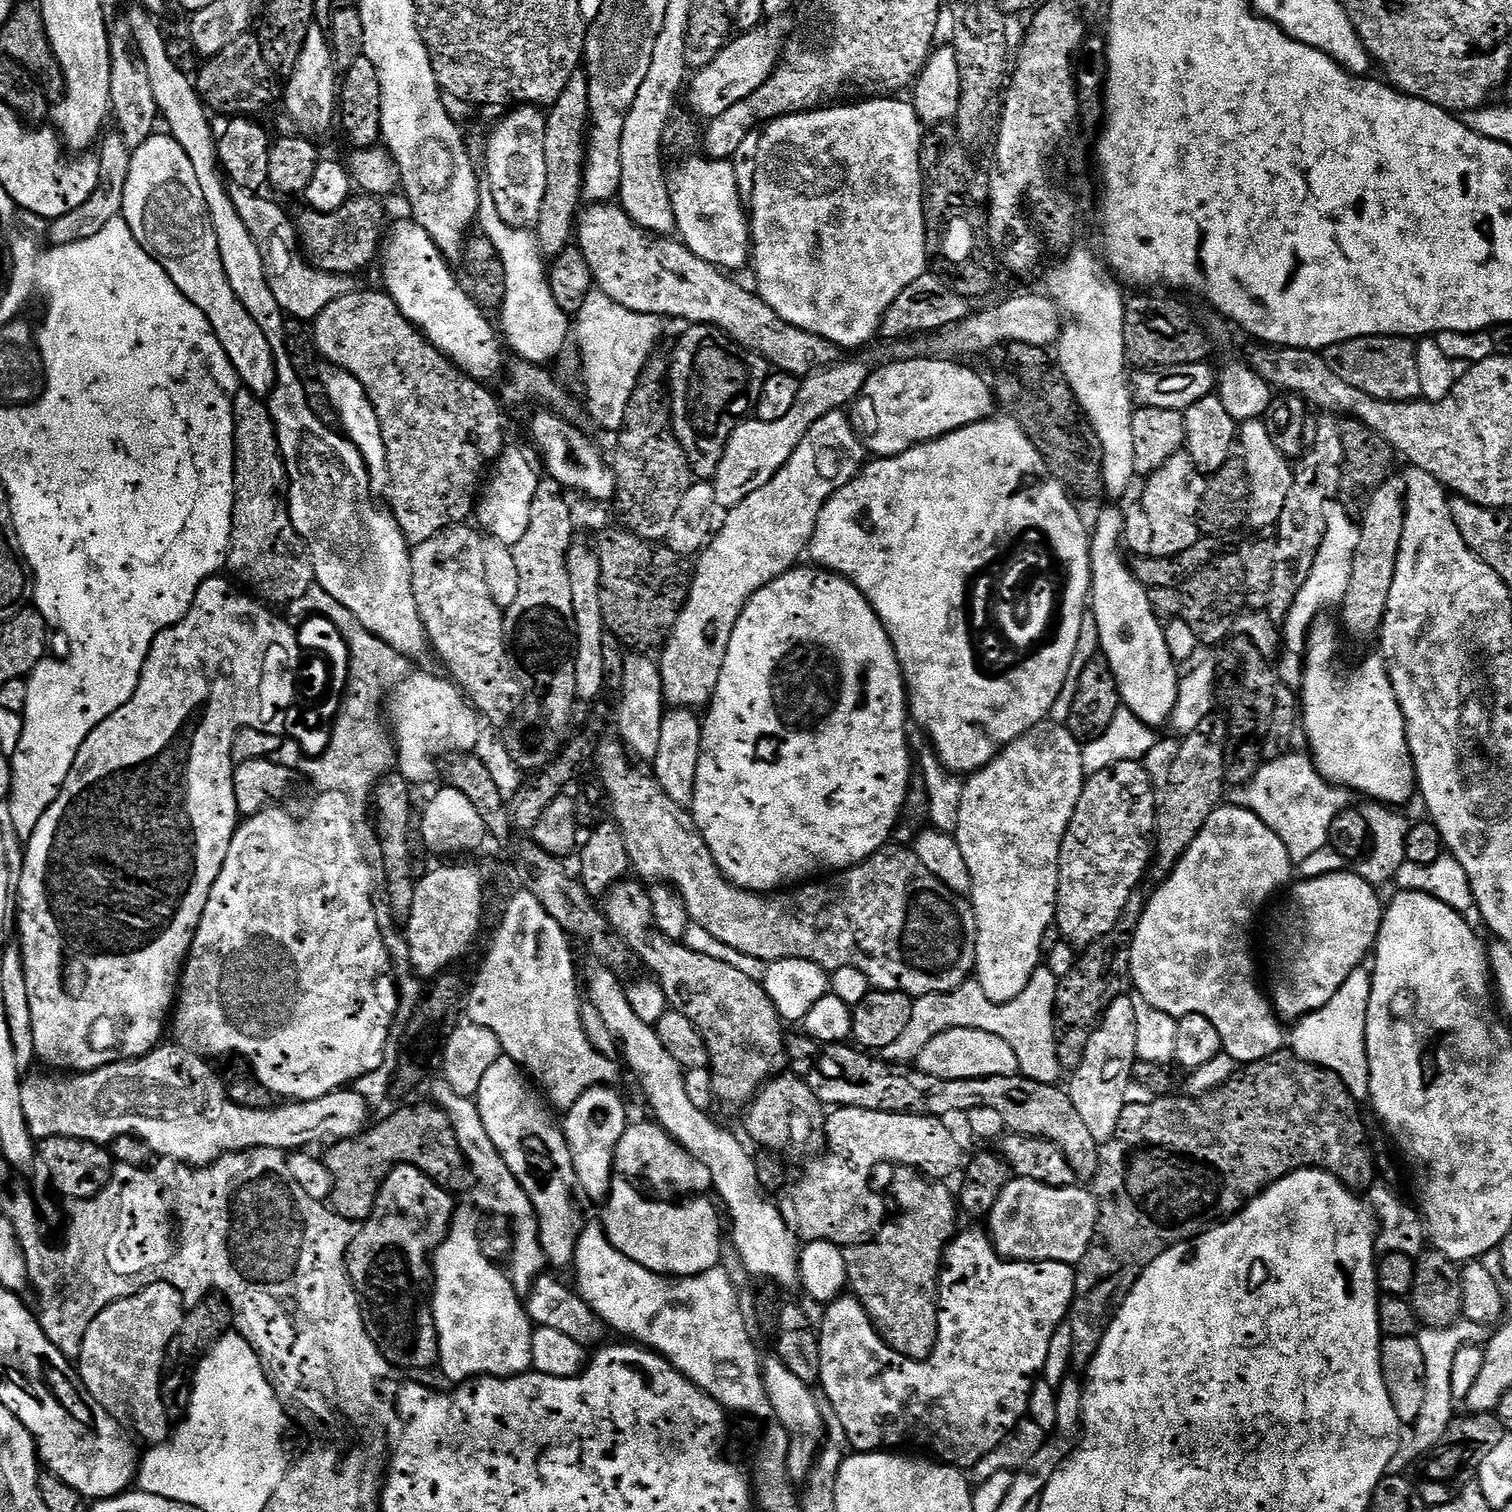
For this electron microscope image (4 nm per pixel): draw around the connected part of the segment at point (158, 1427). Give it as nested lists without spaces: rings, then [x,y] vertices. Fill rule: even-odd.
[[[165,1283],[150,1285],[149,1288],[142,1289],[133,1296],[122,1297],[120,1301],[115,1301],[112,1305],[106,1306],[105,1309],[90,1322],[89,1329],[86,1330],[84,1341],[81,1344],[81,1354],[78,1359],[78,1375],[81,1384],[83,1384],[85,1390],[89,1392],[89,1394],[92,1395],[92,1397],[98,1401],[125,1430],[131,1433],[137,1441],[145,1440],[145,1445],[148,1446],[158,1445],[163,1442],[163,1440],[167,1440],[170,1435],[170,1424],[168,1428],[169,1409],[166,1407],[162,1397],[160,1397],[160,1386],[162,1377],[166,1372],[166,1369],[164,1369],[164,1360],[166,1361],[166,1357],[168,1356],[168,1347],[170,1346],[172,1339],[179,1334],[185,1315],[186,1309],[184,1307],[184,1300],[180,1292],[175,1289],[174,1286]]]

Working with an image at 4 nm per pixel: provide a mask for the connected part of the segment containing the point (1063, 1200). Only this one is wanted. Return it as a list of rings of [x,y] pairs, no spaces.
[[[1009,1179],[1008,1185],[1002,1190],[994,1210],[986,1217],[986,1228],[992,1238],[992,1245],[996,1253],[1010,1260],[1053,1260],[1063,1264],[1077,1265],[1082,1254],[1092,1244],[1096,1220],[1100,1212],[1096,1208],[1096,1198],[1091,1191],[1084,1186],[1071,1188],[1055,1188],[1046,1186],[1042,1182],[1033,1180]]]

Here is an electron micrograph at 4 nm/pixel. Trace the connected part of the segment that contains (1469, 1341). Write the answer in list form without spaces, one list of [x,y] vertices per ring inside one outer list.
[[[1459,1319],[1450,1327],[1446,1328],[1425,1328],[1423,1327],[1416,1336],[1420,1347],[1422,1347],[1424,1362],[1424,1389],[1426,1398],[1422,1402],[1422,1414],[1417,1418],[1416,1423],[1420,1425],[1420,1440],[1428,1440],[1428,1436],[1443,1436],[1445,1430],[1451,1424],[1455,1413],[1453,1402],[1456,1393],[1450,1384],[1450,1377],[1453,1374],[1454,1358],[1458,1350],[1469,1346],[1485,1345],[1490,1337],[1489,1329],[1473,1320]]]

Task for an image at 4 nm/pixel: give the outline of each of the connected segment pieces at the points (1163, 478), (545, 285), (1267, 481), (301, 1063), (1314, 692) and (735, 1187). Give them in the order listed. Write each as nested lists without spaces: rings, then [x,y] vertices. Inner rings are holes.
[[[1182,450],[1178,451],[1170,458],[1166,458],[1166,462],[1162,462],[1162,466],[1158,466],[1158,470],[1154,470],[1152,475],[1147,477],[1150,486],[1142,486],[1142,488],[1150,488],[1150,490],[1142,490],[1142,503],[1146,514],[1150,517],[1152,529],[1154,529],[1153,556],[1182,554],[1182,550],[1190,550],[1190,546],[1194,546],[1194,542],[1198,542],[1201,538],[1200,503],[1202,502],[1206,476],[1198,466],[1188,466],[1188,463],[1186,460],[1182,460]]]
[[[495,206],[489,207],[487,212],[479,217],[478,224],[479,227],[482,226],[482,234],[490,238],[490,242],[493,242],[494,248],[498,250],[506,278],[504,302],[498,309],[498,324],[502,329],[503,339],[509,349],[517,348],[525,361],[541,366],[551,365],[551,360],[559,361],[564,350],[569,347],[569,313],[564,312],[558,302],[554,302],[554,294],[549,285],[546,266],[542,264],[544,260],[535,233],[531,229],[512,227],[505,223]]]
[[[1263,419],[1243,421],[1238,428],[1238,444],[1241,449],[1244,447],[1242,463],[1248,470],[1250,486],[1247,527],[1275,529],[1276,523],[1282,518],[1282,506],[1286,506],[1286,494],[1290,494],[1293,465],[1289,457],[1282,455],[1278,446],[1274,446],[1270,434],[1266,434]]]
[[[325,792],[319,793],[320,797],[312,804],[312,809],[305,814],[301,820],[295,820],[286,809],[280,808],[284,806],[269,806],[260,812],[257,816],[247,817],[237,827],[234,838],[230,842],[230,854],[226,854],[226,862],[222,866],[222,870],[218,874],[218,882],[214,882],[214,890],[210,890],[210,898],[206,902],[206,910],[202,914],[202,922],[196,931],[196,937],[192,943],[192,948],[188,952],[188,959],[184,962],[184,970],[180,978],[180,987],[178,989],[178,999],[174,1005],[174,1024],[176,1020],[176,1036],[175,1039],[183,1044],[185,1048],[192,1049],[193,1052],[200,1053],[205,1058],[213,1058],[212,1056],[228,1056],[231,1052],[237,1052],[240,1056],[245,1056],[252,1063],[251,1075],[259,1081],[262,1087],[272,1092],[273,1097],[283,1098],[288,1102],[299,1102],[302,1100],[317,1100],[326,1094],[343,1089],[345,1086],[355,1085],[357,1080],[361,1080],[366,1074],[378,1071],[379,1068],[385,1067],[384,1051],[390,1047],[390,1030],[392,1024],[396,1020],[396,1011],[400,1005],[400,992],[396,988],[396,978],[392,970],[392,956],[388,948],[384,945],[384,936],[380,933],[380,920],[376,917],[376,904],[372,901],[372,868],[368,865],[368,860],[364,857],[364,848],[360,845],[360,840],[356,837],[356,824],[352,821],[352,816],[348,811],[354,808],[354,805],[343,792]],[[336,910],[336,914],[340,914],[340,918],[348,918],[348,928],[332,928],[332,924],[328,922],[328,914]],[[348,930],[348,936],[332,936],[332,932],[342,932]]]
[[[1325,618],[1317,619],[1312,625],[1312,629],[1308,631],[1308,642],[1306,645],[1306,657],[1308,661],[1304,664],[1304,693],[1301,691],[1298,696],[1298,704],[1302,709],[1302,723],[1305,728],[1306,738],[1308,739],[1308,747],[1311,752],[1312,763],[1316,769],[1320,771],[1325,780],[1329,780],[1331,784],[1339,785],[1342,789],[1351,790],[1353,793],[1362,792],[1365,797],[1371,797],[1381,803],[1389,806],[1400,806],[1398,804],[1407,805],[1413,799],[1414,793],[1417,791],[1416,783],[1416,763],[1412,761],[1410,746],[1408,745],[1408,735],[1406,734],[1406,722],[1402,714],[1402,706],[1398,706],[1398,698],[1394,694],[1394,686],[1390,682],[1390,674],[1388,673],[1388,663],[1385,662],[1383,655],[1375,654],[1369,660],[1364,660],[1348,678],[1344,678],[1338,669],[1332,668],[1332,663],[1336,660],[1336,651],[1340,648],[1340,636],[1336,633],[1336,628],[1330,621]]]
[[[600,962],[594,964],[588,972],[587,999],[622,1045],[622,1056],[624,1052],[633,1074],[640,1079],[644,1096],[656,1115],[653,1116],[655,1123],[671,1133],[684,1148],[699,1158],[706,1170],[710,1170],[712,1188],[720,1195],[719,1203],[728,1207],[728,1216],[732,1219],[731,1247],[741,1256],[749,1276],[765,1276],[784,1288],[796,1288],[801,1283],[802,1248],[787,1226],[785,1213],[767,1200],[769,1197],[758,1182],[761,1169],[753,1153],[744,1149],[743,1142],[734,1133],[727,1132],[720,1124],[715,1124],[708,1112],[698,1110],[698,1106],[690,1102],[690,1098],[686,1096],[685,1069],[681,1068],[678,1062],[674,1062],[674,1058],[670,1058],[670,1053],[666,1046],[662,1046],[655,1027],[638,1018],[627,1000],[627,987],[620,985],[621,977]]]

